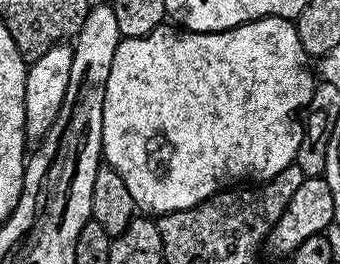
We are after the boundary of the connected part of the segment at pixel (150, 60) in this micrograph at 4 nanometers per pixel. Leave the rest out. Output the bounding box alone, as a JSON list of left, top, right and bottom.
[103,16,316,214]

